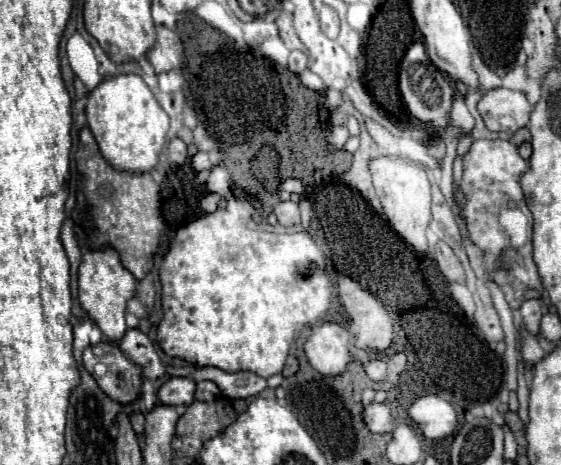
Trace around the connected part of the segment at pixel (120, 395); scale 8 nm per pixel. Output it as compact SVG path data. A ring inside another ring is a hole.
M100 342L96 346L88 346L84 350L84 368L96 378L96 382L100 384L100 388L104 388L104 392L108 392L108 396L112 396L112 400L120 402L120 404L130 404L134 402L140 392L142 392L142 368L138 364L134 364L132 360L128 362L128 358L122 354L122 350L116 346L112 346L110 342ZM98 364L104 364L106 366L106 372L102 376L96 374L96 366Z

